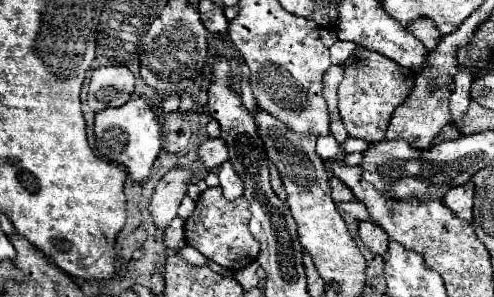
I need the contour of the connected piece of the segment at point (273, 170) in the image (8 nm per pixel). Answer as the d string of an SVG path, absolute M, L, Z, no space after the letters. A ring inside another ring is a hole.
M270 164L270 182L272 182L272 188L274 188L274 192L278 194L278 198L284 202L284 200L286 200L286 190L284 190L284 186L282 186L280 172L278 172L278 168L276 168L274 164Z

